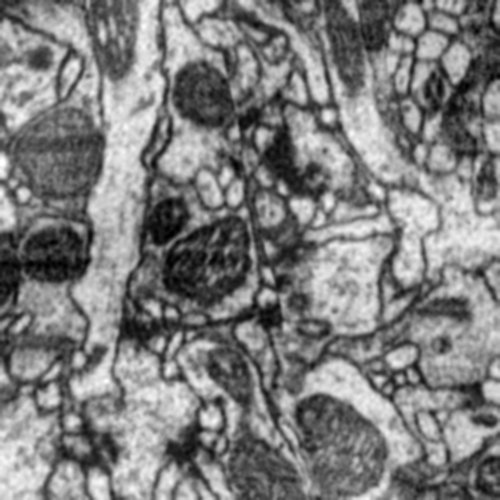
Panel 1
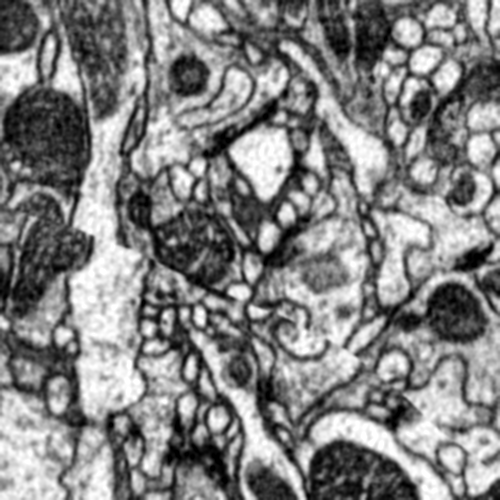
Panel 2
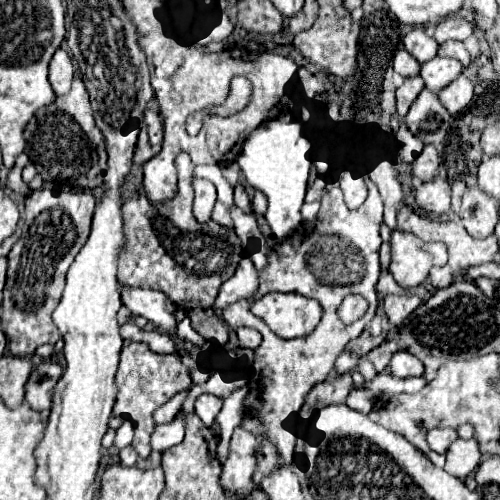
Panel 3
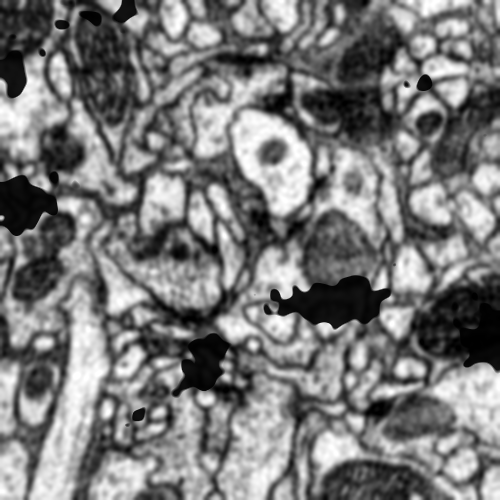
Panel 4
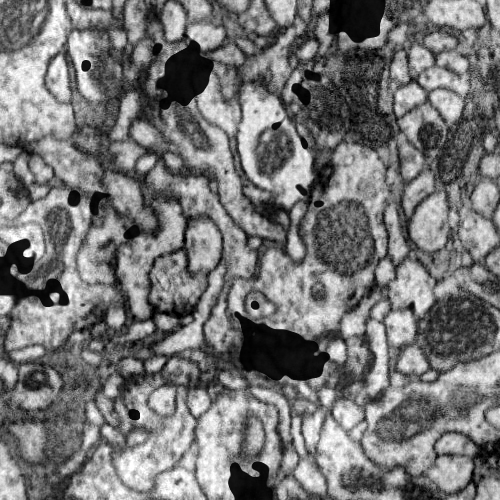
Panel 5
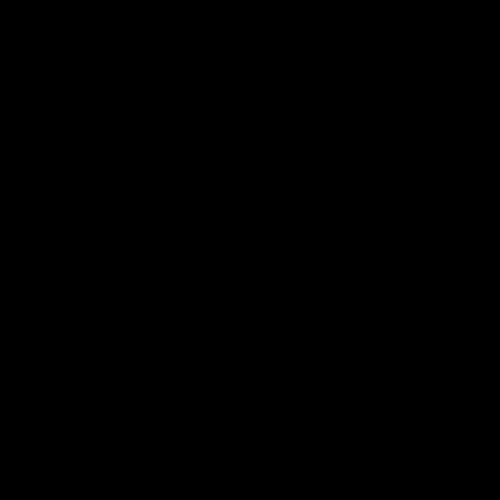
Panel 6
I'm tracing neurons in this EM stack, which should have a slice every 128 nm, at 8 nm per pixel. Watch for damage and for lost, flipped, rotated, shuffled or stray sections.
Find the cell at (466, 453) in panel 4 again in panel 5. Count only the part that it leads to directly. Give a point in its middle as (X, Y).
(451, 474)

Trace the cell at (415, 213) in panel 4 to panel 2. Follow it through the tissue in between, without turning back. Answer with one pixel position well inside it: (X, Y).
(423, 172)

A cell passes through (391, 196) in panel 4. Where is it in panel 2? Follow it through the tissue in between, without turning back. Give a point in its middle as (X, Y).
(367, 153)

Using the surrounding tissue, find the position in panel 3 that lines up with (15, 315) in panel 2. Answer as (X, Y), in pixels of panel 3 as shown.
(17, 306)

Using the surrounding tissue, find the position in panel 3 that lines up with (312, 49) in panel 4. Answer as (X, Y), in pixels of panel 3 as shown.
(315, 43)

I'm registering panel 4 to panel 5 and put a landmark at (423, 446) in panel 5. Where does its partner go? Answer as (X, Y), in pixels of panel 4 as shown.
(426, 449)

